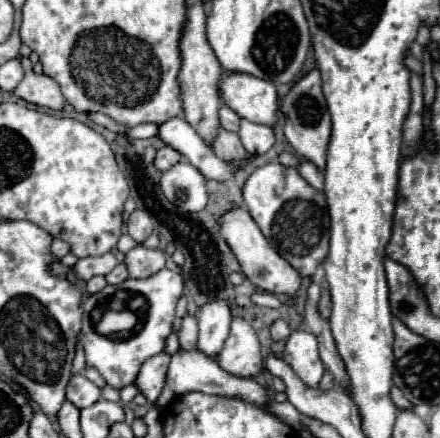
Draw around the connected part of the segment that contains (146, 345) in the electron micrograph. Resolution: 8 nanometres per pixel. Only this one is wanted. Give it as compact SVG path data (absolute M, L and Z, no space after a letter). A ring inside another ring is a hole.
M162 268L160 272L152 274L150 278L144 280L134 280L128 278L116 286L106 286L102 292L92 294L84 300L84 318L82 318L82 344L86 352L86 364L94 366L104 380L114 386L114 388L124 388L136 380L136 374L142 366L144 360L160 354L164 350L164 340L172 332L172 322L174 322L174 312L176 312L176 302L182 296L184 282L182 276L174 270ZM92 310L130 310L138 314L138 318L144 316L144 322L140 324L142 328L132 334L126 340L116 340L110 336L100 336L94 328L92 322Z

